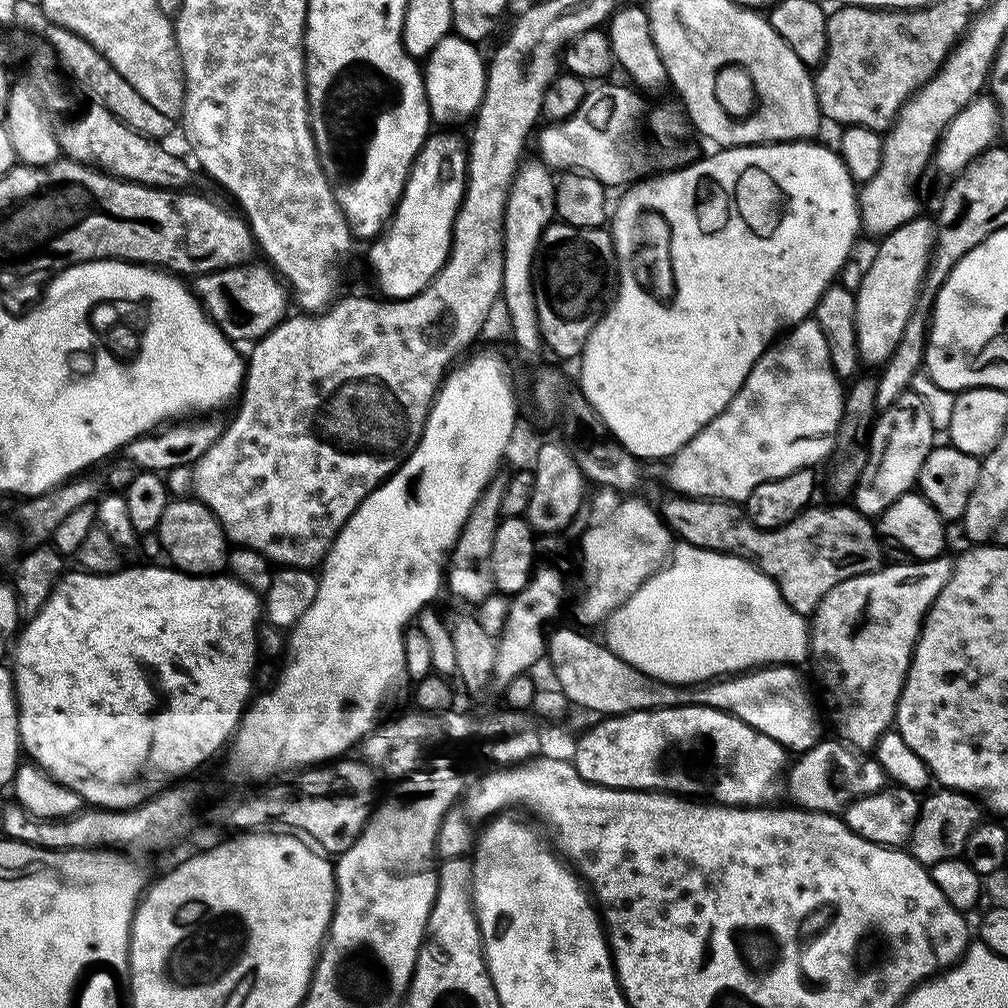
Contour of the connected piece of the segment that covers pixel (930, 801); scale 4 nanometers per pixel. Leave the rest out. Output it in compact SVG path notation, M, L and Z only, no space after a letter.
M943 786L935 790L937 792L929 791L920 800L920 813L906 845L906 851L925 866L963 857L966 838L970 838L970 830L974 830L974 826L982 820L981 805L969 793L957 792L955 788Z

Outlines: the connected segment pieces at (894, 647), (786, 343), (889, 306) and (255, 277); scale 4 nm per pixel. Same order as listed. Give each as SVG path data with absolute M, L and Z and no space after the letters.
M941 554L929 560L905 559L905 564L885 563L873 572L858 574L838 582L810 616L810 665L818 683L828 695L832 724L849 745L868 750L878 737L893 727L896 702L904 675L912 661L912 651L920 636L920 627L932 604L942 594L952 576L953 557Z
M809 318L795 325L780 339L757 357L748 369L748 375L731 393L724 409L717 412L669 459L668 482L674 487L671 489L686 496L711 496L713 500L744 502L754 486L782 478L799 468L812 468L831 454L832 448L824 444L824 439L837 435L846 396L844 392L840 393L836 385L838 378L828 362L828 346L824 342L822 330L815 319Z
M931 219L906 221L889 232L876 244L876 253L861 278L860 285L854 290L856 297L856 350L861 361L868 364L883 365L904 335L904 327L912 307L916 304L916 298L920 291L920 282L924 277L924 271L928 268L928 253L931 251L934 239L934 224Z
M235 264L223 265L201 269L193 280L190 280L190 286L197 299L204 305L205 312L219 326L220 331L225 337L233 342L241 342L240 340L248 340L252 342L263 337L272 328L285 317L286 311L286 294L287 287L279 280L277 273L267 264Z

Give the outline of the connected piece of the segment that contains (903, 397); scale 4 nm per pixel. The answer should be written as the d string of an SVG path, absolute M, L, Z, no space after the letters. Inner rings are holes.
M905 390L900 393L895 401L888 407L885 407L877 418L876 425L872 428L872 437L866 443L867 460L865 468L862 470L860 481L857 483L854 491L854 507L869 518L878 518L898 498L902 498L907 492L913 491L917 487L922 462L926 462L926 454L934 447L934 429L931 422L931 416L928 413L925 403L919 396L911 390Z

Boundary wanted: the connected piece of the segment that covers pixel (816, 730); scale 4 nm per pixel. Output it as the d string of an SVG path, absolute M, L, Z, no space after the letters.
M787 664L772 666L776 676L752 676L746 671L743 675L717 678L702 684L667 684L664 687L664 700L668 700L668 708L682 704L702 704L722 708L733 714L741 712L747 725L778 741L789 753L799 754L810 750L822 738L822 732L816 708L804 688L804 680L796 673L799 671L795 667Z

